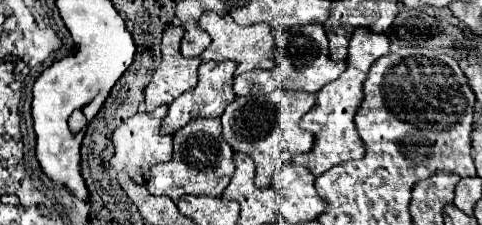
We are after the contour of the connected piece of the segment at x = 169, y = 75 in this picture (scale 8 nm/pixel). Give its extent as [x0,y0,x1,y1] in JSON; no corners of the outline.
[145,26,201,112]

